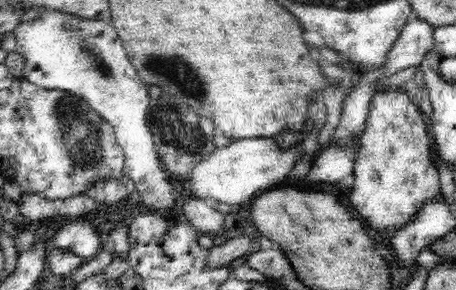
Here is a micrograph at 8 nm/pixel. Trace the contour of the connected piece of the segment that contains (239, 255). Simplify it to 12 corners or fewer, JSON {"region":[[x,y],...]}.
{"region":[[235,236],[208,250],[207,265],[217,269],[249,256],[252,240]]}

